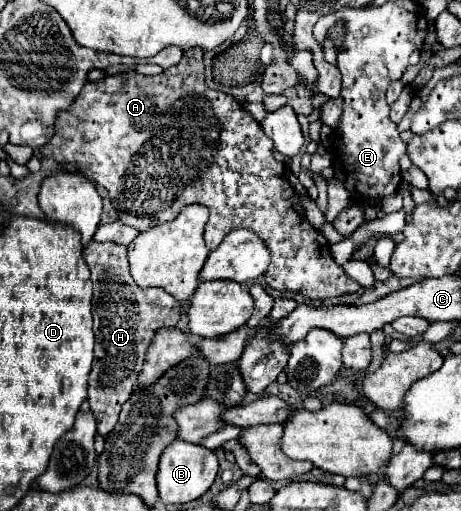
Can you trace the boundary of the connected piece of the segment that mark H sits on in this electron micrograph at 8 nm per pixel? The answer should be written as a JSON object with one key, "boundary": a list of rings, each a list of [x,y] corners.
{"boundary":[[[91,241],[85,245],[83,251],[85,263],[89,265],[91,271],[91,281],[93,281],[93,331],[95,331],[95,359],[93,359],[93,369],[89,373],[89,407],[95,415],[97,421],[97,435],[107,435],[111,427],[115,427],[119,411],[123,403],[131,397],[135,379],[141,371],[147,347],[155,333],[159,329],[171,329],[179,323],[181,319],[181,303],[167,295],[163,289],[139,289],[135,281],[131,279],[129,273],[129,259],[127,259],[127,247],[117,245],[117,243],[95,243]]]}

